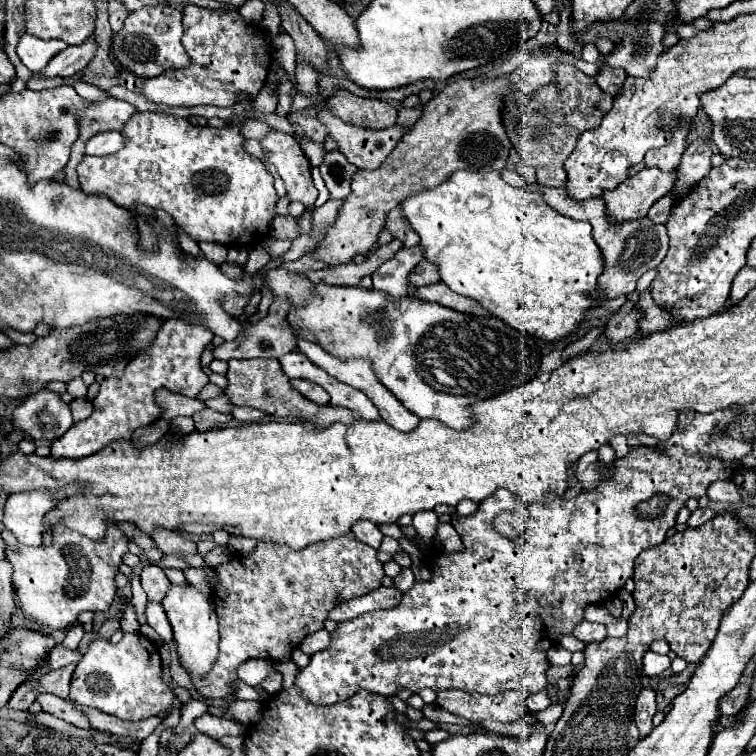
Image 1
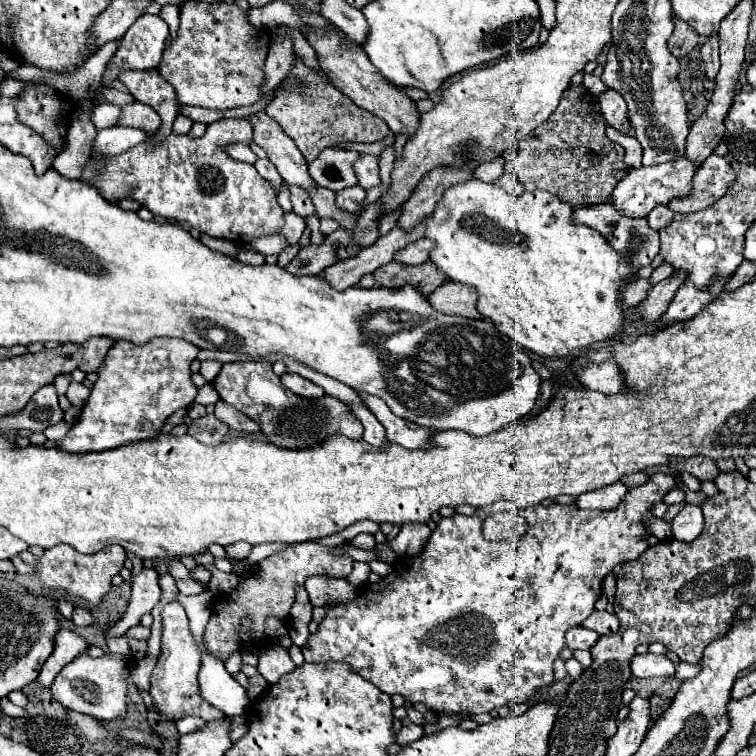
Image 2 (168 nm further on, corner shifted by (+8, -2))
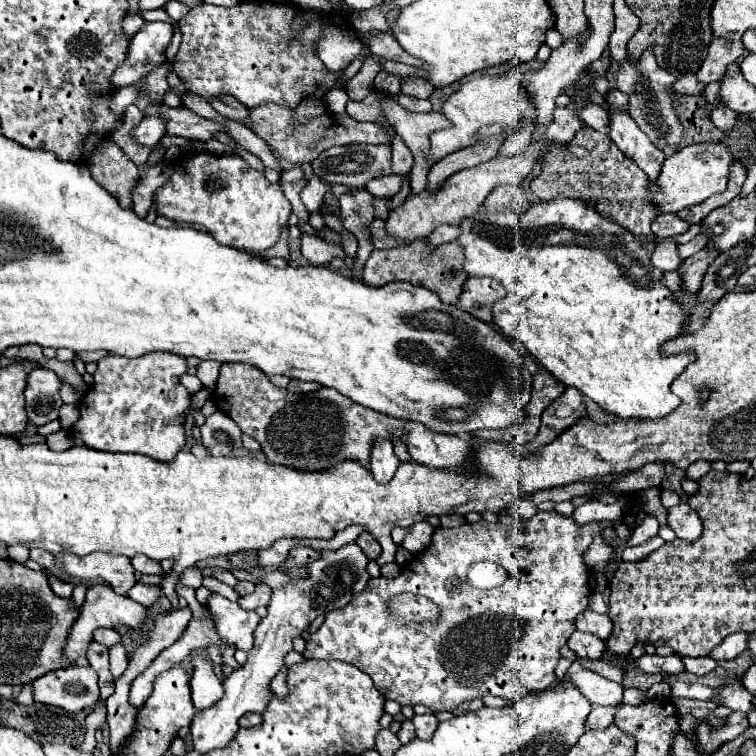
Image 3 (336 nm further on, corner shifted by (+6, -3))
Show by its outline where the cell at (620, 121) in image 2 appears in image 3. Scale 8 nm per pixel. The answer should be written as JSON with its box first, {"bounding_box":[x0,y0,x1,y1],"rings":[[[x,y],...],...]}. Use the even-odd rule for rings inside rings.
{"bounding_box":[610,113,666,181],"rings":[[[614,113],[610,121],[610,139],[624,155],[636,161],[636,165],[648,175],[650,181],[658,181],[658,171],[666,157],[662,149],[658,149],[648,139],[648,135],[640,131],[628,113]]]}

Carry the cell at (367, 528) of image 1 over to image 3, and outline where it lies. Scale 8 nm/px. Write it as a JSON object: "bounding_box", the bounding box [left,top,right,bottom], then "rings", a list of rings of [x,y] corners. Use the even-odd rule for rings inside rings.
{"bounding_box":[356,533,382,559],"rings":[[[360,533],[360,537],[356,539],[356,543],[362,547],[362,551],[366,553],[368,559],[378,559],[380,553],[382,553],[378,541],[374,537],[370,537],[370,533]]]}

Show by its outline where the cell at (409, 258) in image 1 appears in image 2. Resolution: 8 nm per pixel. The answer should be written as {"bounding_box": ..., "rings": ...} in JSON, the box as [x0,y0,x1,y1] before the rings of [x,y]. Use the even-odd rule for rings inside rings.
{"bounding_box":[394,238,434,264],"rings":[[[420,238],[420,240],[408,244],[406,248],[402,248],[402,250],[394,256],[394,260],[400,262],[400,264],[422,264],[422,262],[428,260],[428,254],[430,254],[432,248],[434,248],[434,242],[432,242],[432,240]]]}

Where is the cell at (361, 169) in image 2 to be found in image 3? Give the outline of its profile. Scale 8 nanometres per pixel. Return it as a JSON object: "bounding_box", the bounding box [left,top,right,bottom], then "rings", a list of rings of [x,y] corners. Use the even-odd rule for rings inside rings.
{"bounding_box":[366,175,408,197],"rings":[[[408,175],[404,177],[378,177],[378,179],[372,179],[366,183],[366,189],[374,195],[374,197],[392,197],[396,195],[402,185],[408,181]]]}

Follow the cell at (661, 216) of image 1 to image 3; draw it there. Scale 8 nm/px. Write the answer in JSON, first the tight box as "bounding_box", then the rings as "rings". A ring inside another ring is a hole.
{"bounding_box":[652,213,690,237],"rings":[[[662,213],[658,219],[652,223],[652,231],[656,237],[674,237],[680,233],[686,233],[690,229],[690,223],[682,221],[674,213]]]}

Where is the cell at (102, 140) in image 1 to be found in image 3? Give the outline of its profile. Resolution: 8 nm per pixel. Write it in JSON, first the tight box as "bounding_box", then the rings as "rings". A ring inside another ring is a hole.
{"bounding_box":[132,117,166,147],"rings":[[[144,117],[134,129],[132,135],[140,145],[146,147],[154,147],[164,135],[166,135],[166,121],[162,121],[162,117]]]}

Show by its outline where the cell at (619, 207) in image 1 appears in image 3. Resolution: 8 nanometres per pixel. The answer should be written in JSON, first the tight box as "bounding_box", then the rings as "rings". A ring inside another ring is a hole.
{"bounding_box":[650,141,734,213],"rings":[[[706,141],[706,143],[684,147],[664,161],[660,181],[650,183],[650,197],[654,199],[656,207],[662,213],[678,213],[684,207],[702,203],[704,199],[716,193],[722,193],[730,179],[732,163],[734,163],[734,157],[730,149],[720,141]]]}

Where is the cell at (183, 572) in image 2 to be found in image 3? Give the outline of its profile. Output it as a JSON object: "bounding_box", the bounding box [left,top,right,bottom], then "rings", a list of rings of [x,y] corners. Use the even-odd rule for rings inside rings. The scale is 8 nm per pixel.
{"bounding_box":[208,593,260,651],"rings":[[[214,593],[208,599],[210,611],[214,613],[216,621],[216,629],[218,633],[234,647],[242,649],[242,651],[250,651],[254,645],[254,629],[260,623],[260,617],[256,615],[256,611],[244,611],[238,603],[232,603],[228,599],[224,599],[222,595]]]}

